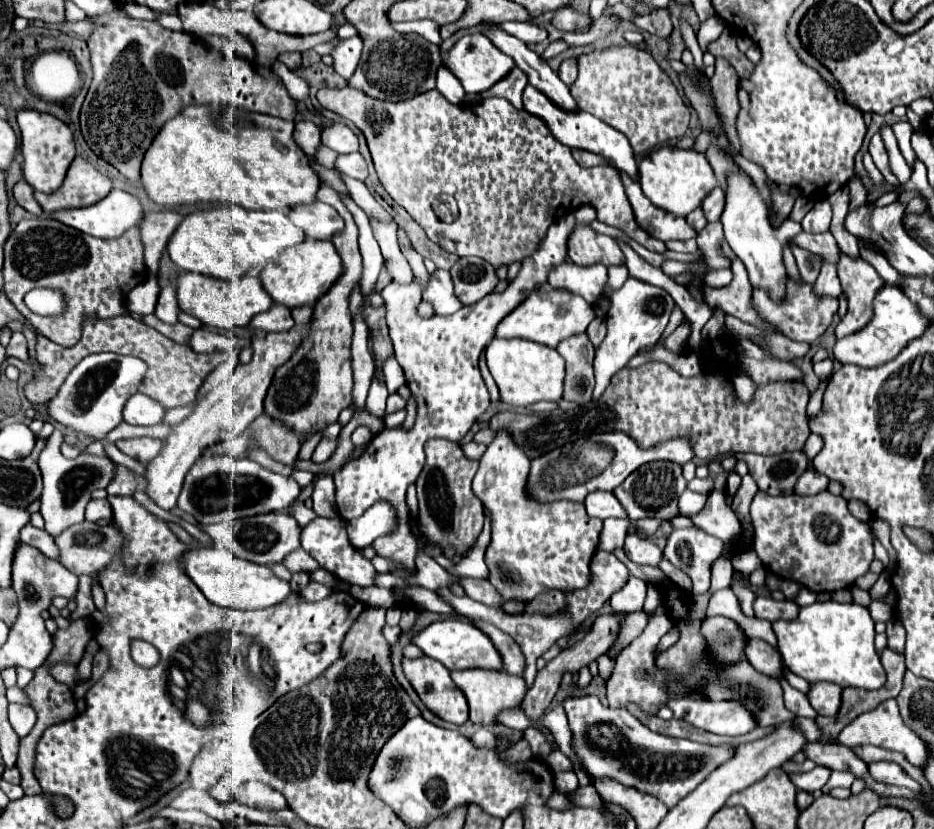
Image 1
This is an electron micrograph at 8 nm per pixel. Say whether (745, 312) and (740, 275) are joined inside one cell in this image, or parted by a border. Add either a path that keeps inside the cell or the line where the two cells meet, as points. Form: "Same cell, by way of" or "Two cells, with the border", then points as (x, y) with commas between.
Same cell, by way of (743, 294)

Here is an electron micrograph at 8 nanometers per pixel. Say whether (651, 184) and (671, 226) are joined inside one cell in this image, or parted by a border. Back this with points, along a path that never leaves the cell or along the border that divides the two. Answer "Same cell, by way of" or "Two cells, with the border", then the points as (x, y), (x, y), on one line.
Two cells, with the border (638, 180), (640, 182), (644, 195), (646, 195), (646, 197), (656, 207), (665, 209), (666, 211), (673, 213), (674, 215), (685, 218)

